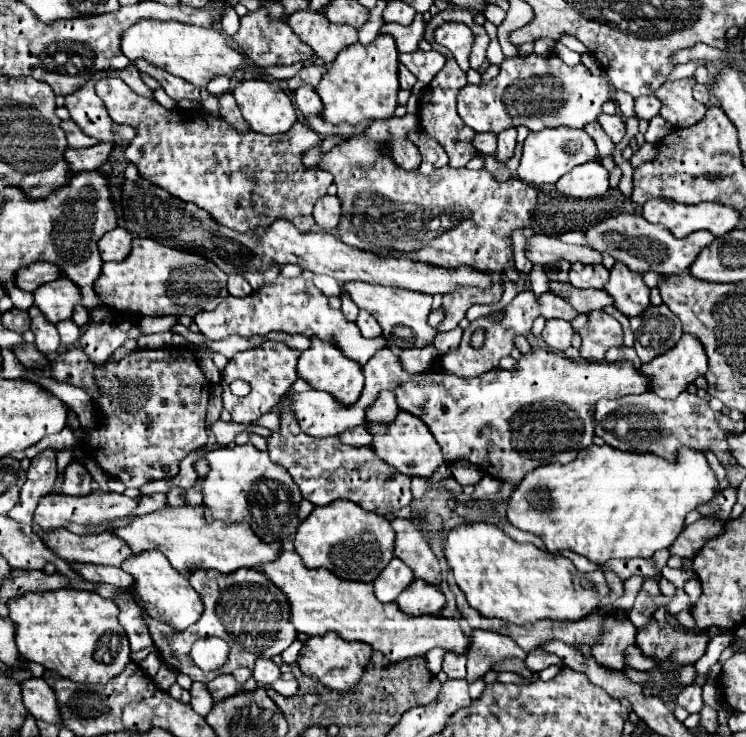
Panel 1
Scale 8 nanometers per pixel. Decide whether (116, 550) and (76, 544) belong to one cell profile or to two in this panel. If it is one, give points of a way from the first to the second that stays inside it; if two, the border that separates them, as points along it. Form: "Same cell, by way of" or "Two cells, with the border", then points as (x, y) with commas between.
Same cell, by way of (91, 555)

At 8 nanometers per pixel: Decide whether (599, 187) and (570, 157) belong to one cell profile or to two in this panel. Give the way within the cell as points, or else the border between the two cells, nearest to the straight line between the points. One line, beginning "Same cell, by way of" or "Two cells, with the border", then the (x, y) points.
Two cells, with the border (555, 184), (556, 181), (560, 180), (560, 177), (577, 168), (577, 166), (600, 161)

